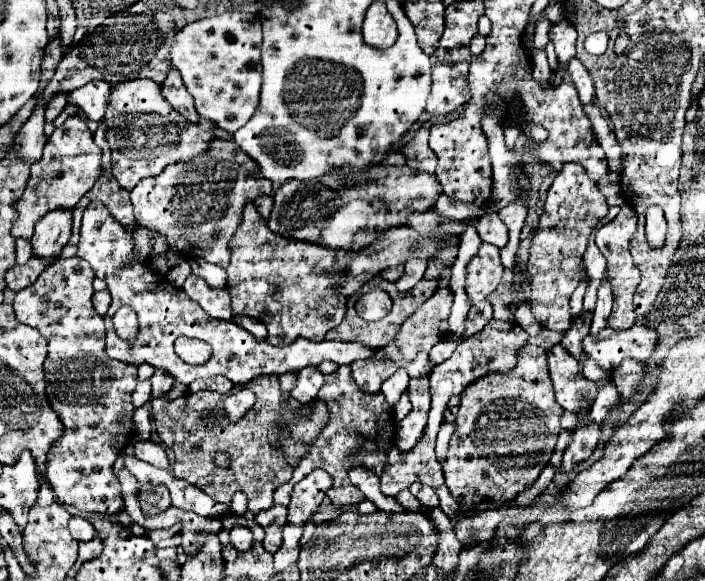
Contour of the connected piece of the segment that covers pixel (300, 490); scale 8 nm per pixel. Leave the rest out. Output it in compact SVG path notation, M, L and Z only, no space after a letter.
M316 469L302 483L298 483L292 491L292 499L288 505L288 525L304 525L318 511L332 479L328 473Z

